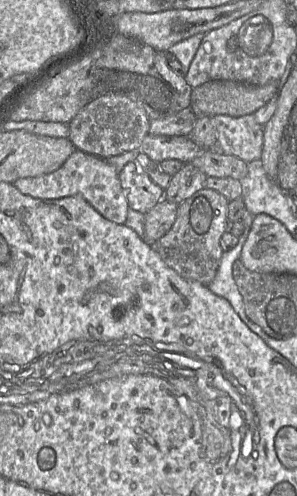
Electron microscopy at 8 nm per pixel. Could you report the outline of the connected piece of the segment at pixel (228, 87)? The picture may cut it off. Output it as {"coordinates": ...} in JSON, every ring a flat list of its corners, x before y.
{"coordinates":[[209,81,192,89,190,108,196,117,254,114,280,90,279,82,254,86,234,81]]}

